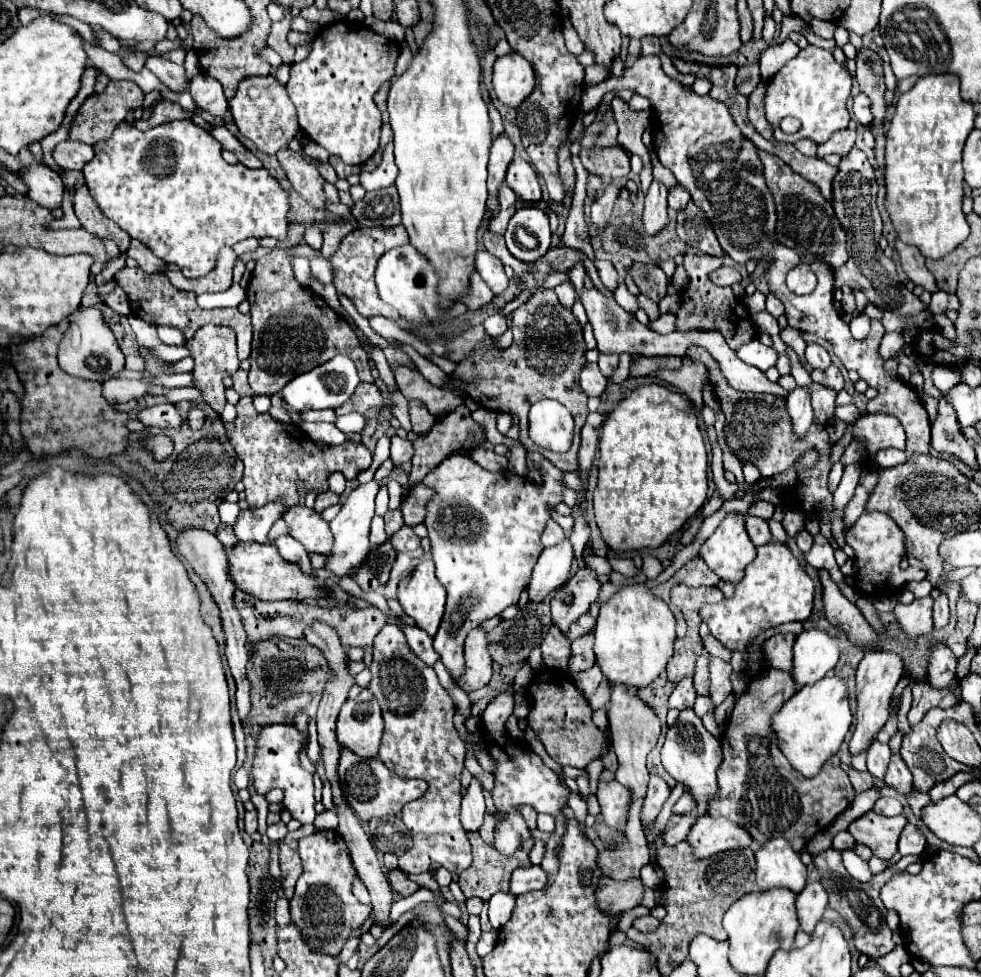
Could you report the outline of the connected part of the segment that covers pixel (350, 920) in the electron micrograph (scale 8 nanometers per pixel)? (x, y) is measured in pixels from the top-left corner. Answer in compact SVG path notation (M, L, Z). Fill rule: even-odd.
M316 831L314 835L298 841L298 851L304 861L304 873L296 883L296 893L290 899L290 917L298 929L302 929L306 943L312 951L324 955L338 955L348 941L350 933L360 929L370 917L372 907L362 905L352 895L352 883L356 869L350 863L350 849L346 847L338 831Z

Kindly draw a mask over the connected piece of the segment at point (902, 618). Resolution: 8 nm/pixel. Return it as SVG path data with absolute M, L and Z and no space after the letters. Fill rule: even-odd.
M932 597L916 599L910 605L898 603L894 607L894 615L900 623L900 629L908 637L908 641L918 641L920 637L930 637L932 633Z

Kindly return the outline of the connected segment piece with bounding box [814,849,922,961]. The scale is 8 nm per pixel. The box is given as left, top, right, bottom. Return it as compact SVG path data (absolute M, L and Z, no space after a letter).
M828 849L824 853L818 853L814 855L814 865L818 867L820 871L820 881L830 897L830 907L836 909L848 923L850 927L854 929L854 941L856 941L856 949L860 953L864 953L870 961L876 961L880 957L884 957L886 953L894 951L896 949L896 943L892 941L892 931L888 929L886 925L886 907L884 903L880 901L880 887L890 879L894 877L896 873L906 870L910 863L921 862L922 859L917 855L903 856L896 865L888 867L886 871L878 873L872 877L872 881L868 883L858 883L854 879L850 879L850 875L846 873L844 865L842 865L842 855L836 851L836 849Z

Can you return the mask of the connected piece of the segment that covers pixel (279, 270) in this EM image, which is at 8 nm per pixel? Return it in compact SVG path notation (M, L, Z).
M290 247L272 249L268 255L256 261L256 269L250 277L246 297L250 303L254 339L250 353L250 373L248 381L256 395L274 395L290 383L290 379L326 363L334 355L348 355L356 367L362 381L374 379L368 367L368 355L360 347L356 333L350 325L334 313L328 303L316 295L312 289L302 287L290 267Z

